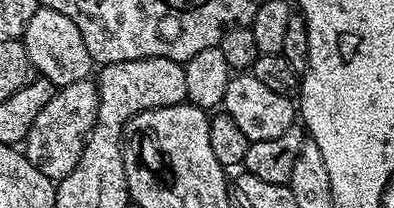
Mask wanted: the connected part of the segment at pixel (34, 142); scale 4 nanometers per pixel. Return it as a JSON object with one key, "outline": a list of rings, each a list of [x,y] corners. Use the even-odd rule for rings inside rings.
{"outline":[[[83,78],[74,84],[59,87],[56,94],[42,108],[42,113],[34,120],[30,132],[22,143],[22,152],[42,172],[42,176],[53,180],[66,177],[74,172],[74,164],[82,156],[82,148],[94,128],[94,120],[98,120],[98,92],[95,81]]]}

